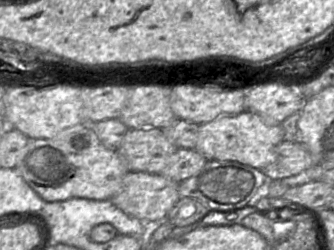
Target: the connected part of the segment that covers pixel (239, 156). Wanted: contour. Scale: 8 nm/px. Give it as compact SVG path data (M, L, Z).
M245 110L199 124L195 149L207 160L232 160L263 170L276 160L276 146L285 140L281 123L268 123L258 113Z

